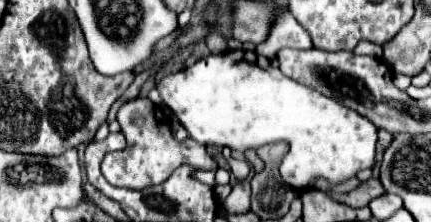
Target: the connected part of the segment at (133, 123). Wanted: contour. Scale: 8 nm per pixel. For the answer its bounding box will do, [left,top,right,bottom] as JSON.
[101,98,217,190]

